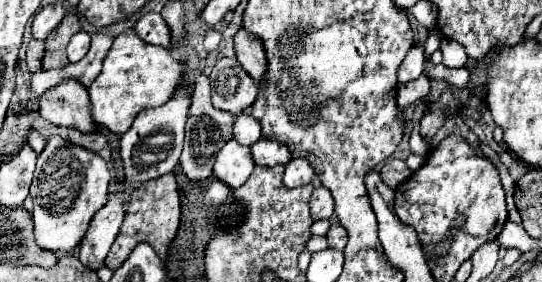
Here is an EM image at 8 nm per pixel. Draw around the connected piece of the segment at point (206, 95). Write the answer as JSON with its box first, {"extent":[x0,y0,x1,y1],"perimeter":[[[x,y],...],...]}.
{"extent":[181,77,235,183],"perimeter":[[[197,77],[195,87],[193,87],[189,115],[187,115],[185,145],[183,145],[183,153],[181,153],[181,167],[183,167],[185,175],[191,181],[199,183],[199,181],[205,181],[205,179],[209,179],[213,175],[213,163],[215,163],[215,157],[217,157],[219,149],[227,141],[233,139],[233,133],[231,133],[233,123],[235,123],[235,115],[231,115],[227,111],[213,109],[211,93],[209,93],[209,79],[207,77]]]}

